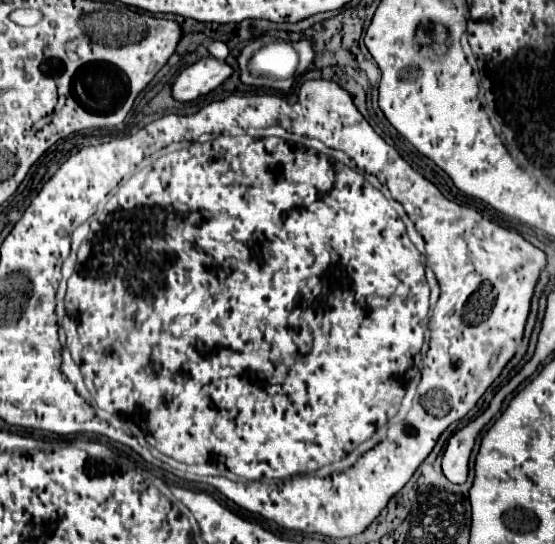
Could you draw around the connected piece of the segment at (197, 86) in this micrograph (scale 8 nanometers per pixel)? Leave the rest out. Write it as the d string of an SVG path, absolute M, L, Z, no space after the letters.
M212 56L198 60L196 64L182 70L180 76L174 80L172 98L178 102L192 102L212 92L230 74L232 74L232 68L226 62L220 62Z

